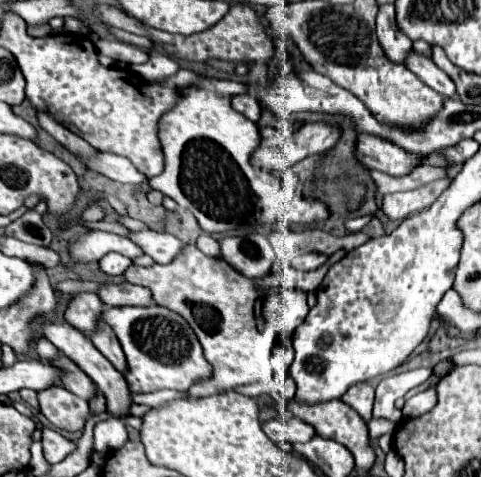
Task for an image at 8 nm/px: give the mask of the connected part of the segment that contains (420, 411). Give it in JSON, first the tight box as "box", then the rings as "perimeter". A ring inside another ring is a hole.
{"box":[402,385,436,419],"perimeter":[[[434,385],[434,387],[428,387],[426,391],[416,393],[414,397],[410,397],[410,399],[406,401],[406,405],[402,407],[402,415],[404,415],[406,419],[418,417],[418,415],[424,415],[424,413],[432,411],[434,405],[436,405],[436,385]]]}

